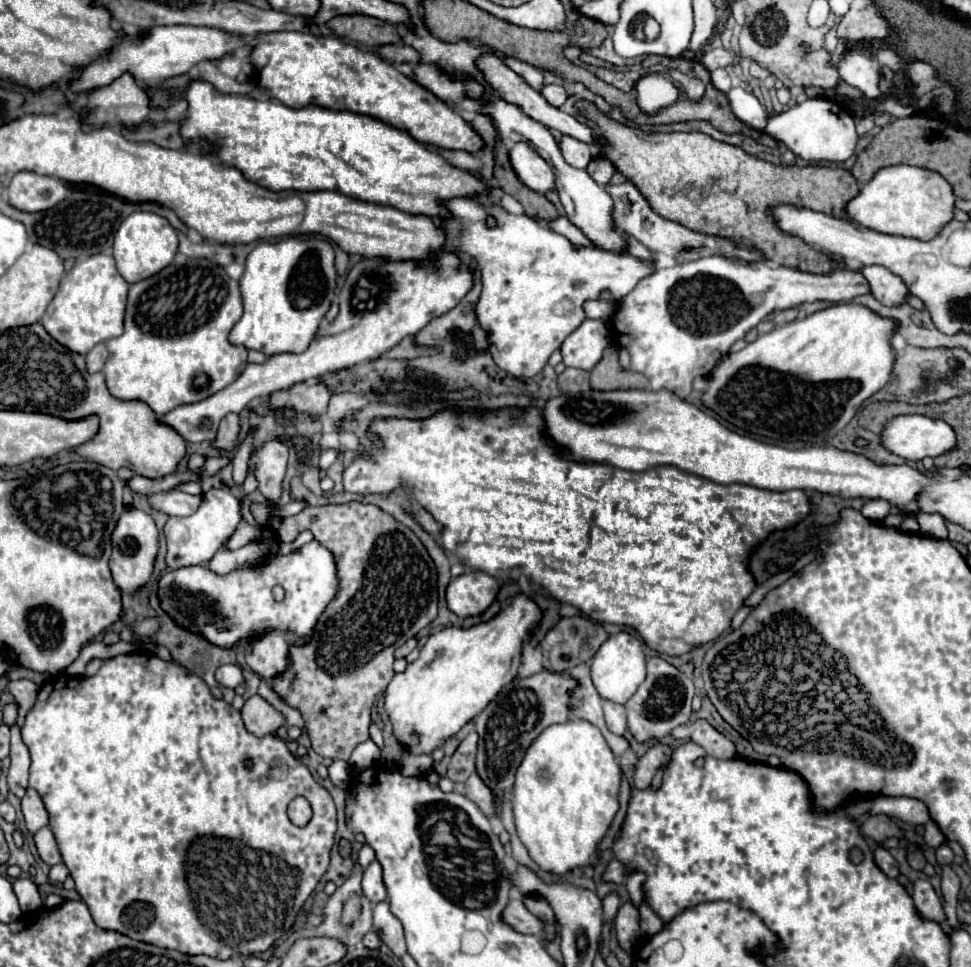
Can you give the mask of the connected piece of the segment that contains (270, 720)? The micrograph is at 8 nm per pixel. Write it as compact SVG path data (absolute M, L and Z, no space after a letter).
M253 695L245 701L241 709L241 717L245 721L247 731L251 731L257 737L271 735L285 723L283 713L273 709L261 695Z

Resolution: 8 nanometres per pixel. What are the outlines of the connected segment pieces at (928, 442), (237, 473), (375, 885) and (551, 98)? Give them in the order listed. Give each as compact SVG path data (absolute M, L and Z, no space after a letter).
M897 415L885 423L881 443L887 451L907 461L921 461L923 457L937 457L951 451L951 447L955 447L955 433L941 419L931 419L925 415Z
M247 435L241 441L241 447L233 455L233 481L235 485L241 485L247 475L247 455L251 453L251 435Z
M377 861L371 863L365 869L365 875L363 875L363 893L373 903L381 903L387 897L387 889L385 889L385 883L383 883L383 869L381 869L381 865Z
M545 85L545 87L541 89L541 93L545 95L545 99L547 99L553 107L561 107L561 105L565 103L565 99L567 99L565 89L559 87L559 85Z

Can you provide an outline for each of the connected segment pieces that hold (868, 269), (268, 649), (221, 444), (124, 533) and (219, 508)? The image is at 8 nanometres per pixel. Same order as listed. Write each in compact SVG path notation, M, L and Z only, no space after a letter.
M863 265L857 271L861 271L861 275L867 279L871 295L883 305L905 303L907 287L903 287L903 281L883 265Z
M265 635L263 639L249 639L243 643L247 665L255 675L271 681L291 667L289 645L283 635Z
M227 413L219 425L219 433L217 433L217 439L213 445L217 449L231 451L235 447L237 435L239 435L239 417L237 417L237 413Z
M125 507L119 515L115 531L111 533L111 547L113 547L113 553L111 553L109 569L113 573L113 581L121 591L133 593L141 585L145 585L145 581L151 577L155 555L159 549L159 531L151 515L135 507Z
M211 489L211 491L203 493L201 503L193 515L169 517L167 525L163 527L163 535L167 541L167 555L165 555L167 569L179 569L185 565L211 561L215 551L221 545L225 545L227 539L233 535L239 521L241 521L241 509L239 509L237 497L233 497L225 489Z

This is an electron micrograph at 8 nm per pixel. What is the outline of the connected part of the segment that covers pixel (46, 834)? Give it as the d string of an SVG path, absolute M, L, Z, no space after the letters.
M41 827L37 833L35 833L35 845L37 845L37 851L39 851L39 857L47 863L47 865L57 865L61 863L61 853L57 849L57 843L55 843L55 837L53 833L49 831L49 827Z

